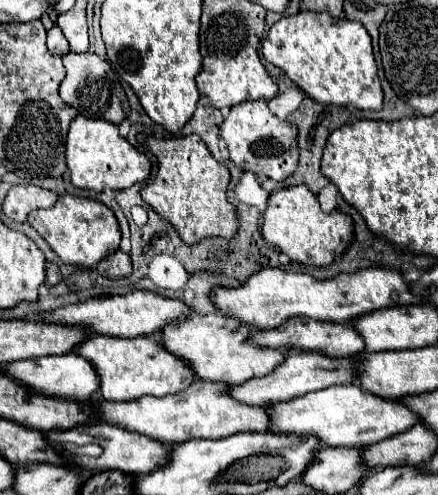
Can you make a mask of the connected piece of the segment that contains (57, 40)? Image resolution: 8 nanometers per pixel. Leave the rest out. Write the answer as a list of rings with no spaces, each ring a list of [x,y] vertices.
[[[57,26],[49,30],[49,52],[53,52],[55,56],[63,56],[69,52],[69,42]]]

